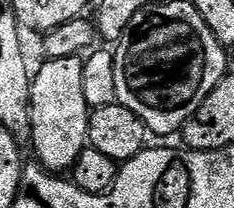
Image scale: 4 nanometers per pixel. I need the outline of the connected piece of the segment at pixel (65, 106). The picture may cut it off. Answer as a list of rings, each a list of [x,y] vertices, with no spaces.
[[[81,56],[43,60],[43,65],[36,69],[30,83],[30,135],[34,141],[34,153],[37,164],[55,175],[66,175],[73,170],[76,159],[88,148],[90,140],[91,107],[84,99],[84,61]]]

